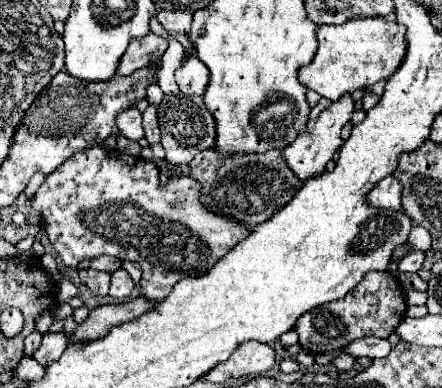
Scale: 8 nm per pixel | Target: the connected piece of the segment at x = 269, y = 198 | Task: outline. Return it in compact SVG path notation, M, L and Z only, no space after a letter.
M210 147L192 159L188 177L200 183L200 203L208 211L234 219L248 227L248 231L276 215L304 185L300 179L296 179L296 175L292 175L288 163L284 163L282 151L220 155L216 147Z

